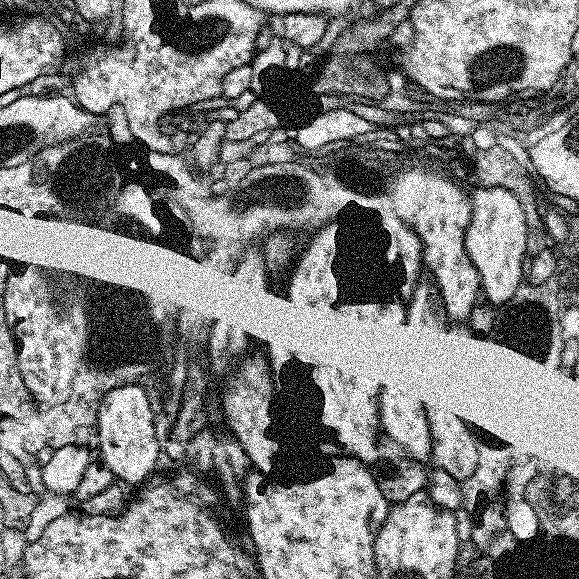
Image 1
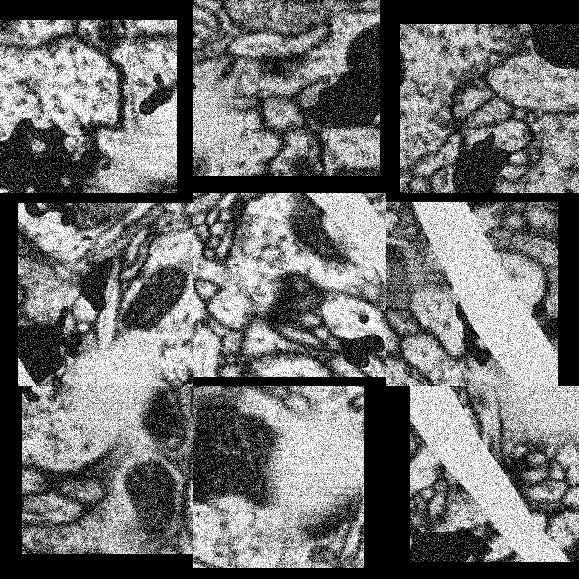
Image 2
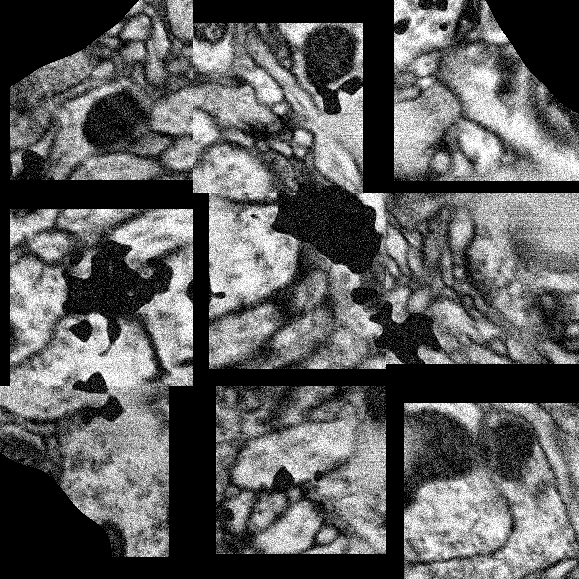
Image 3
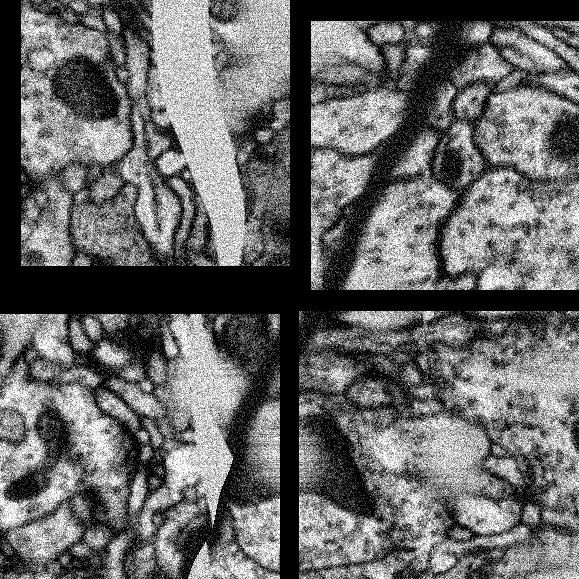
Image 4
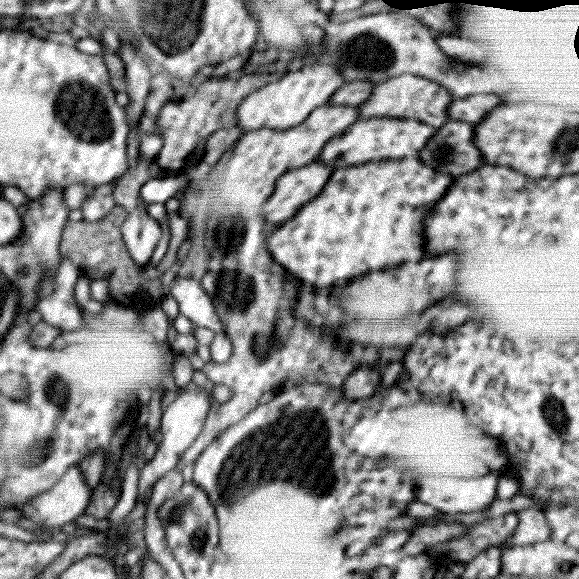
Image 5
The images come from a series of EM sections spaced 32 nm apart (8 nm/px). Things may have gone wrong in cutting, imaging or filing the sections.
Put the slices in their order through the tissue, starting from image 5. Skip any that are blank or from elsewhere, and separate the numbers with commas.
5, 4, 3, 2, 1

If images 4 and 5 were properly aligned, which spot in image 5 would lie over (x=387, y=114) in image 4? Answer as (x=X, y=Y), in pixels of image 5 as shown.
(x=311, y=89)

